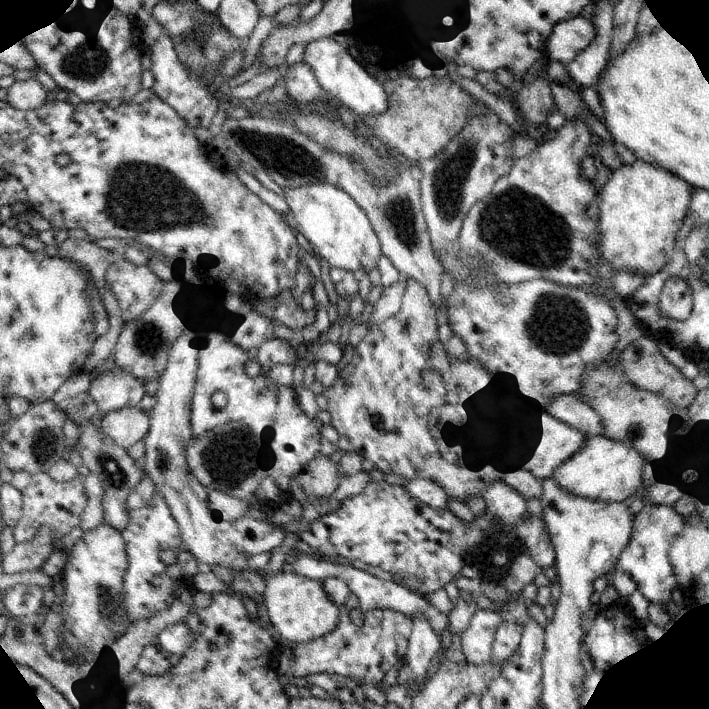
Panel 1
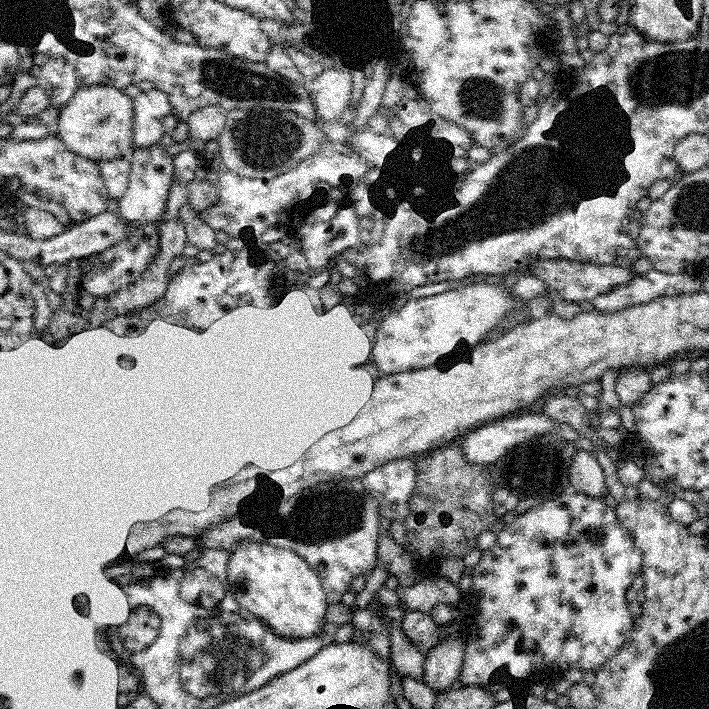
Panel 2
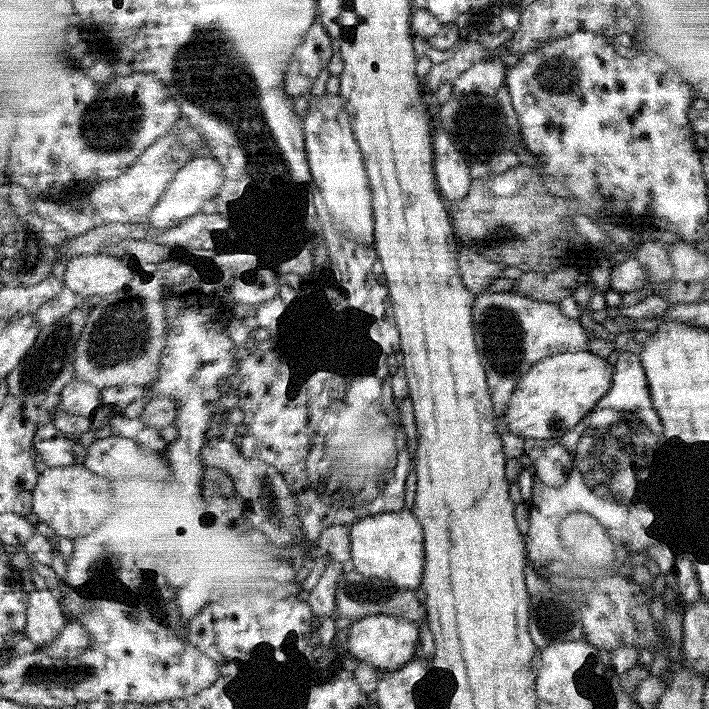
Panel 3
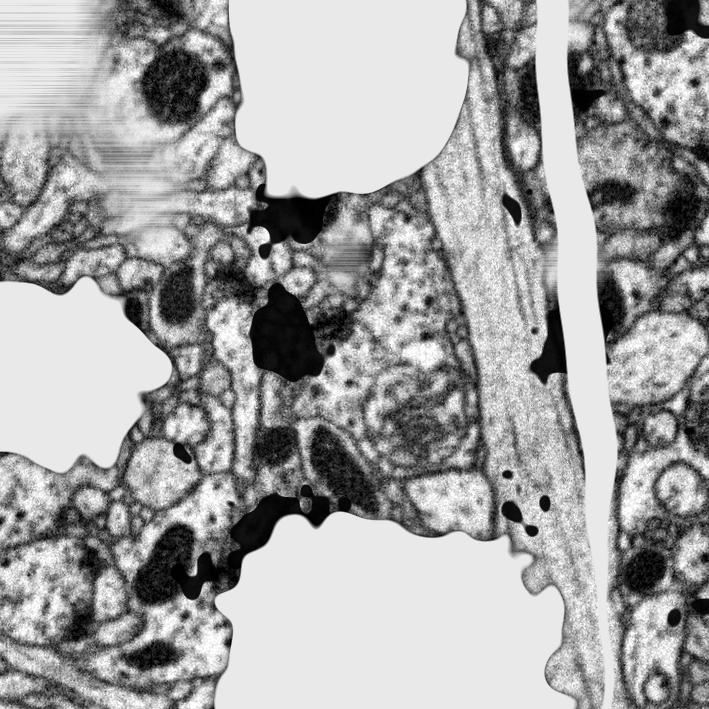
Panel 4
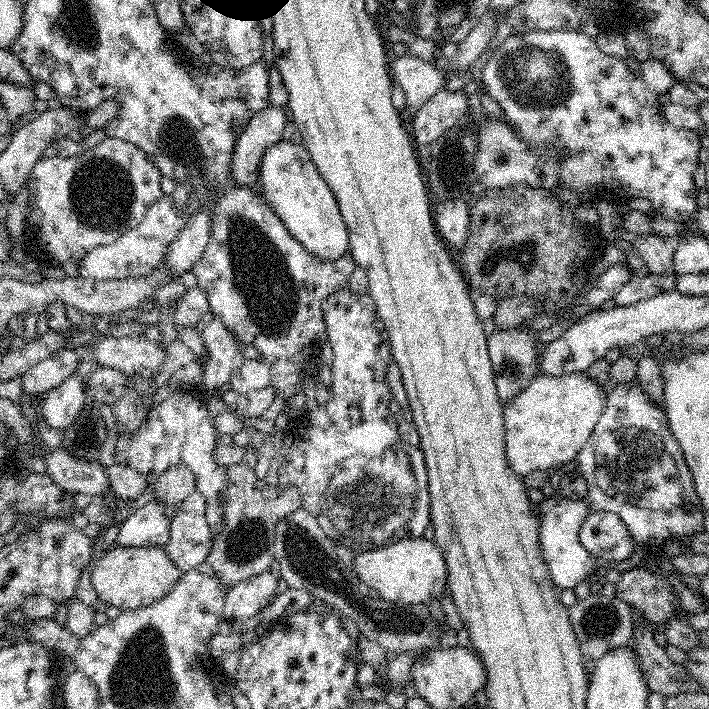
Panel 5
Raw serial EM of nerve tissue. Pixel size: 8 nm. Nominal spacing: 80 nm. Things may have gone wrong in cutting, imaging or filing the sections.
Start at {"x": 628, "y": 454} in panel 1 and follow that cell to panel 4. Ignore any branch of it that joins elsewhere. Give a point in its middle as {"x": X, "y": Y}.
{"x": 460, "y": 504}

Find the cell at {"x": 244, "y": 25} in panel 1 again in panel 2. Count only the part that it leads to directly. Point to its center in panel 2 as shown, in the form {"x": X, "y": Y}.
{"x": 631, "y": 384}

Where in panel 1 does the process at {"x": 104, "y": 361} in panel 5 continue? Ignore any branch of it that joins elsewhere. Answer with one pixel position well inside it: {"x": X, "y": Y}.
{"x": 127, "y": 428}

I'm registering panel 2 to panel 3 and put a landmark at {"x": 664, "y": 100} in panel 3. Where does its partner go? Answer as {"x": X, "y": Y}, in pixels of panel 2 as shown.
{"x": 590, "y": 644}

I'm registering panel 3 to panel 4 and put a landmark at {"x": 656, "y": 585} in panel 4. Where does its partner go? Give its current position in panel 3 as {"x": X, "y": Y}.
{"x": 569, "y": 638}

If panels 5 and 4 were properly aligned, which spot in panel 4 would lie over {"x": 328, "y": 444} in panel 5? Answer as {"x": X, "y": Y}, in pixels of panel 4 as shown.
{"x": 373, "y": 356}

